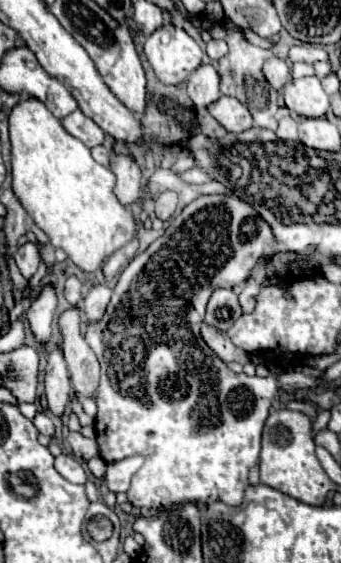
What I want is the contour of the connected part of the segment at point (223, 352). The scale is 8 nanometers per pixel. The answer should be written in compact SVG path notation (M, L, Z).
M203 323L203 325L201 325L201 335L203 335L205 343L207 343L207 345L209 345L225 363L229 363L229 361L239 361L241 365L249 363L251 357L249 357L243 349L235 347L235 345L229 341L227 333L219 331L217 327Z

